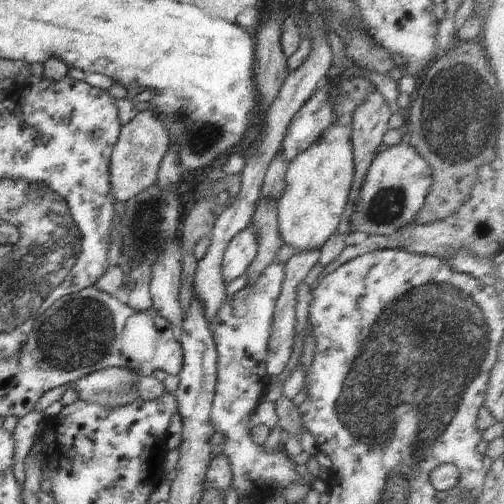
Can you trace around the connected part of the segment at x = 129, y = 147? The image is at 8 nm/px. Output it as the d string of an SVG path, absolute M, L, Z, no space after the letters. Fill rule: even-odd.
M150 109L140 110L128 124L122 125L120 136L111 156L110 198L116 202L125 202L154 185L157 182L161 160L171 142L170 138L165 124Z

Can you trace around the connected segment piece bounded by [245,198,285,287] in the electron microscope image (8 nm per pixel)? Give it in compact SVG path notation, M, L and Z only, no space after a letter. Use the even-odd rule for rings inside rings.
M258 199L253 214L253 225L257 229L258 248L256 258L245 270L248 276L246 287L253 285L260 275L274 262L280 248L285 242L282 240L277 219L277 202Z

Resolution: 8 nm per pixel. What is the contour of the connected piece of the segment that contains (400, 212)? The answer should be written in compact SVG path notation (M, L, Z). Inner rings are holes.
M401 142L383 147L371 162L369 171L361 184L355 210L351 215L352 232L363 232L368 237L372 235L388 236L397 233L402 227L414 223L416 215L424 206L432 183L429 164L409 144Z

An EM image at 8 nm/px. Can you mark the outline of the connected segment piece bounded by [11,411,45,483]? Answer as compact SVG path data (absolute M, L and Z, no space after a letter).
M30 411L27 415L19 418L18 423L11 432L14 441L14 464L12 465L16 480L24 483L25 480L25 459L30 450L37 428L44 418L42 412Z

